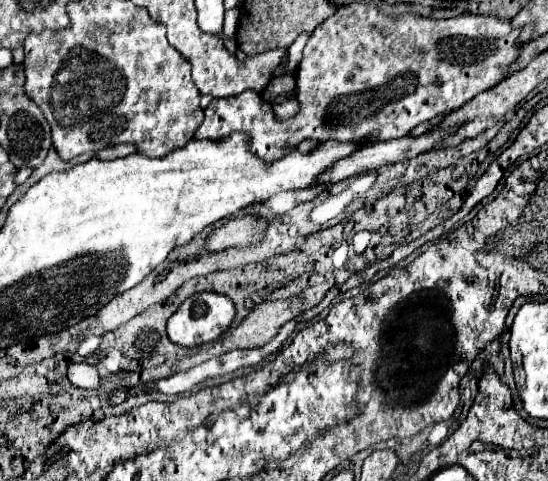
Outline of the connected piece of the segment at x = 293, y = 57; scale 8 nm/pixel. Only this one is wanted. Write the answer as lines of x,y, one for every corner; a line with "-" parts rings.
300,34
298,38
296,38
296,42
288,48
288,68
284,68
282,70
282,74
296,74
296,70
298,70
298,64
300,64
300,60
302,60
302,50
304,50
304,46
306,46
306,40
308,40
308,36
306,34

